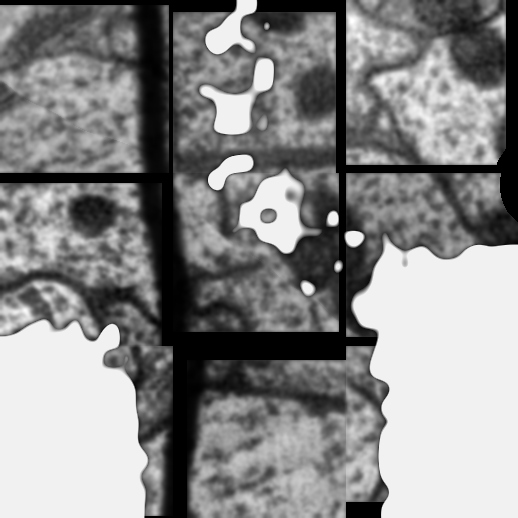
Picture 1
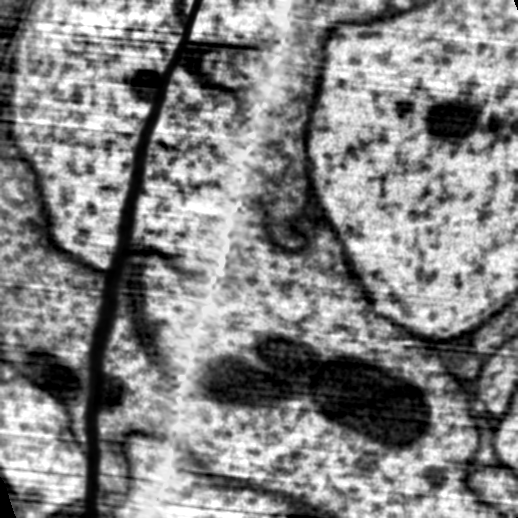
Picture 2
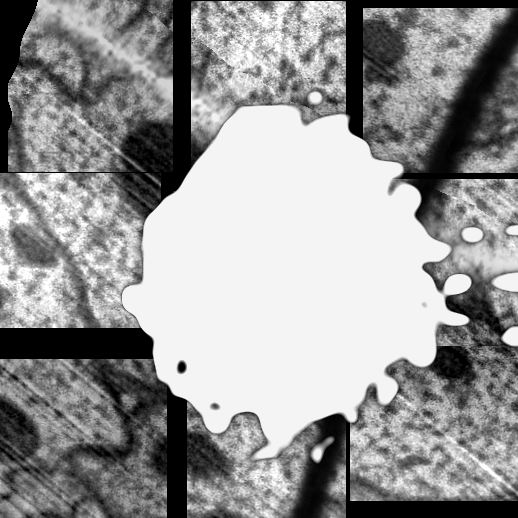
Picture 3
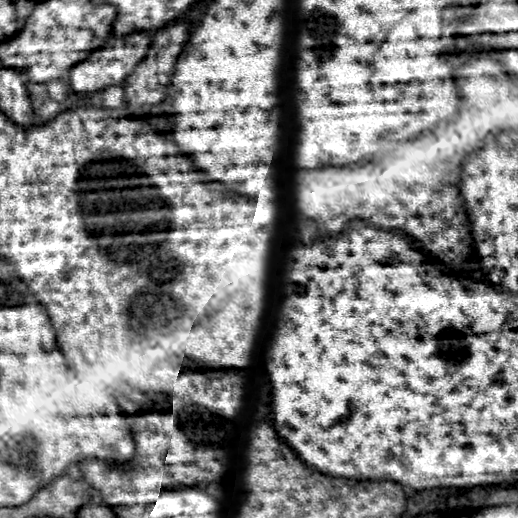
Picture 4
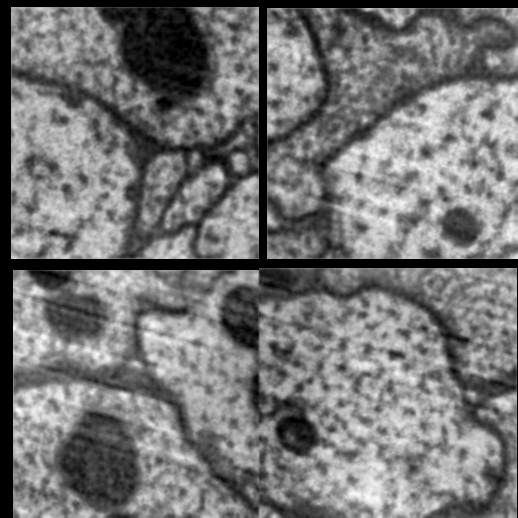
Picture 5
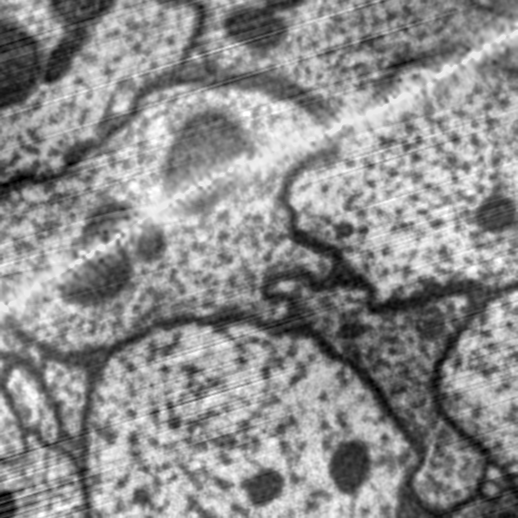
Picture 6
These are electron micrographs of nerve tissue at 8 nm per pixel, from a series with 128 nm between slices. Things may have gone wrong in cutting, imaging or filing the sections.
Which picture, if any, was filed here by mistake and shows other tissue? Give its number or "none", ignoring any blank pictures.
none

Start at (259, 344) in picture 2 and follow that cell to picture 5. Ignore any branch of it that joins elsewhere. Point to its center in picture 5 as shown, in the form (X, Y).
(102, 506)

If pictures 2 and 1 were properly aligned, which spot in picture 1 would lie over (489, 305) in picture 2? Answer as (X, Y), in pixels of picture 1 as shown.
(370, 474)

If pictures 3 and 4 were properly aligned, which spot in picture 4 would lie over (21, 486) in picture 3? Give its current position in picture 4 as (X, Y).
(24, 487)

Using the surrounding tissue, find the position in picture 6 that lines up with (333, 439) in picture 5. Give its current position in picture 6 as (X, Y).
(449, 217)

